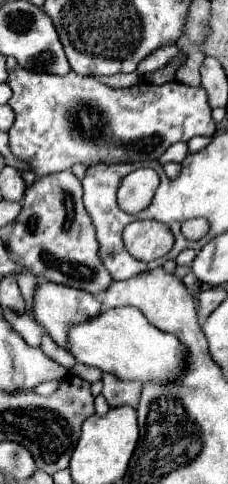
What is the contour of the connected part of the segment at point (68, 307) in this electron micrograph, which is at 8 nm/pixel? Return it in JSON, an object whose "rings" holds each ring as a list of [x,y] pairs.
{"rings":[[[41,282],[37,292],[35,292],[35,308],[33,308],[33,316],[35,320],[47,330],[47,334],[59,344],[59,346],[67,346],[67,332],[71,326],[81,324],[81,322],[89,322],[93,318],[97,318],[101,314],[101,302],[85,292],[85,290],[77,290],[71,286],[59,286],[59,284],[51,284],[51,282]]]}

